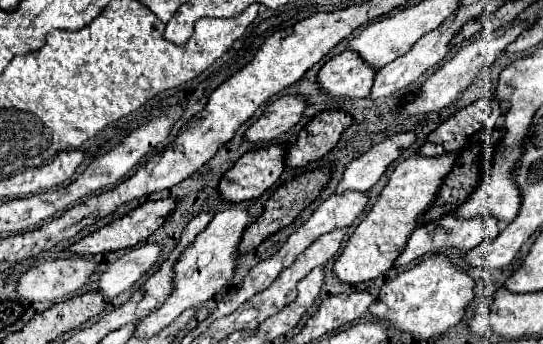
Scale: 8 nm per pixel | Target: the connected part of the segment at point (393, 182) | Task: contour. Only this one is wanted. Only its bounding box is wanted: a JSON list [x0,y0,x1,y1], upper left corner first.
[333,155,455,283]

